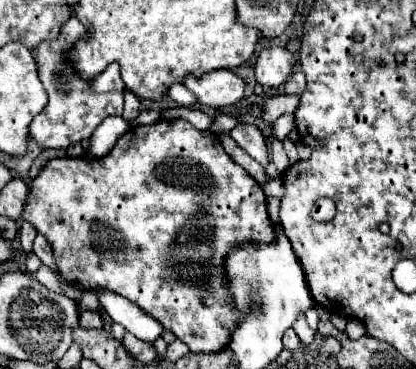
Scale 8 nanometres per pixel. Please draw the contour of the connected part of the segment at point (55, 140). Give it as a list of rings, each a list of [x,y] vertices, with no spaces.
[[[71,20],[61,28],[61,36],[57,40],[47,40],[37,48],[37,66],[43,88],[49,94],[49,104],[41,114],[37,114],[29,126],[31,138],[41,144],[41,148],[67,148],[77,144],[93,134],[97,124],[105,120],[105,116],[121,116],[123,112],[123,92],[125,84],[119,74],[119,64],[109,64],[99,76],[85,82],[65,60],[65,46],[69,42],[77,42],[87,36],[85,26],[77,20]]]

